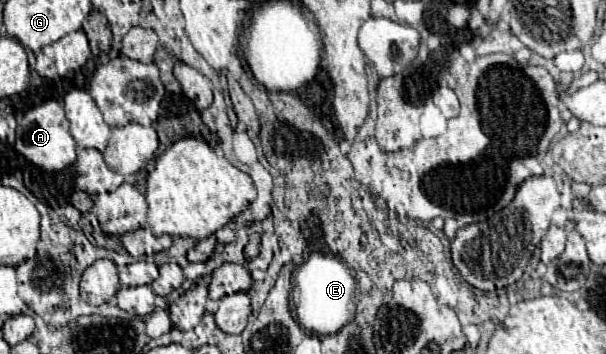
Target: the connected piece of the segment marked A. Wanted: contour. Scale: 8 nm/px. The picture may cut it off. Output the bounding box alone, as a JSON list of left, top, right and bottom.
[16,99,76,171]

